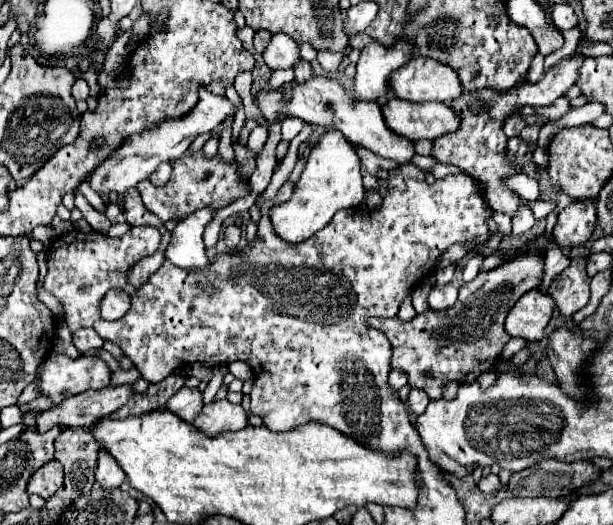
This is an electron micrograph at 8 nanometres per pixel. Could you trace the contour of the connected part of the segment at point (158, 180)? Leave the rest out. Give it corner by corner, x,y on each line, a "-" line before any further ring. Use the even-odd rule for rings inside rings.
164,162
162,166
158,166
152,174
150,174
150,180
152,180
152,184
154,186
164,186
166,182
168,182
168,178
170,178
170,162

